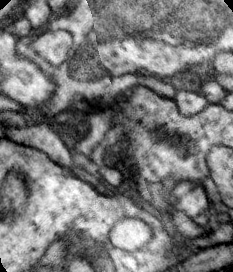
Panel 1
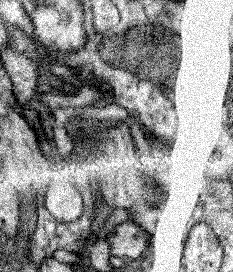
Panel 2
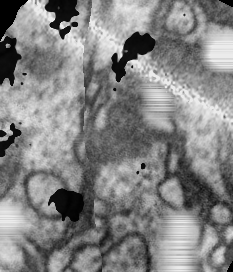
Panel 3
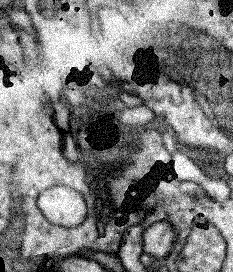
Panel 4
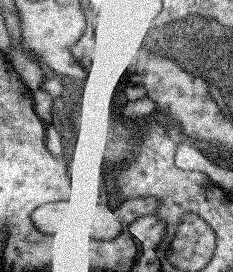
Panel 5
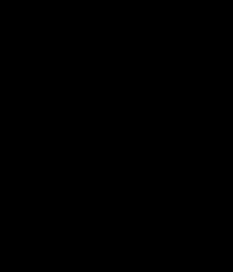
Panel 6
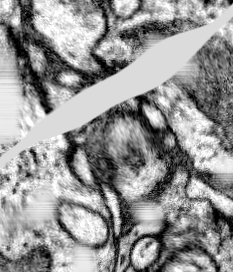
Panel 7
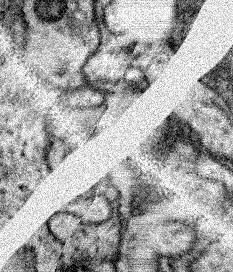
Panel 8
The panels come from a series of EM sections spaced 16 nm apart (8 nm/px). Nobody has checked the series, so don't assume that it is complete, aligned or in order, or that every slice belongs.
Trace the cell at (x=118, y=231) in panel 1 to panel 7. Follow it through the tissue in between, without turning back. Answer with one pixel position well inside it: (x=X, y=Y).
(x=90, y=228)

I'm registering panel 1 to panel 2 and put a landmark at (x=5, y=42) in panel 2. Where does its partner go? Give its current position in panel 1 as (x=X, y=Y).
(x=5, y=128)

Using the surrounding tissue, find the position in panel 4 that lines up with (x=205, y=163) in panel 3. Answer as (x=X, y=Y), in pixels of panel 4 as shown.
(x=198, y=127)

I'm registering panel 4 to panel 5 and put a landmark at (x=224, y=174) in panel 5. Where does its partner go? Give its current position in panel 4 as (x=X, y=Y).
(x=217, y=185)

